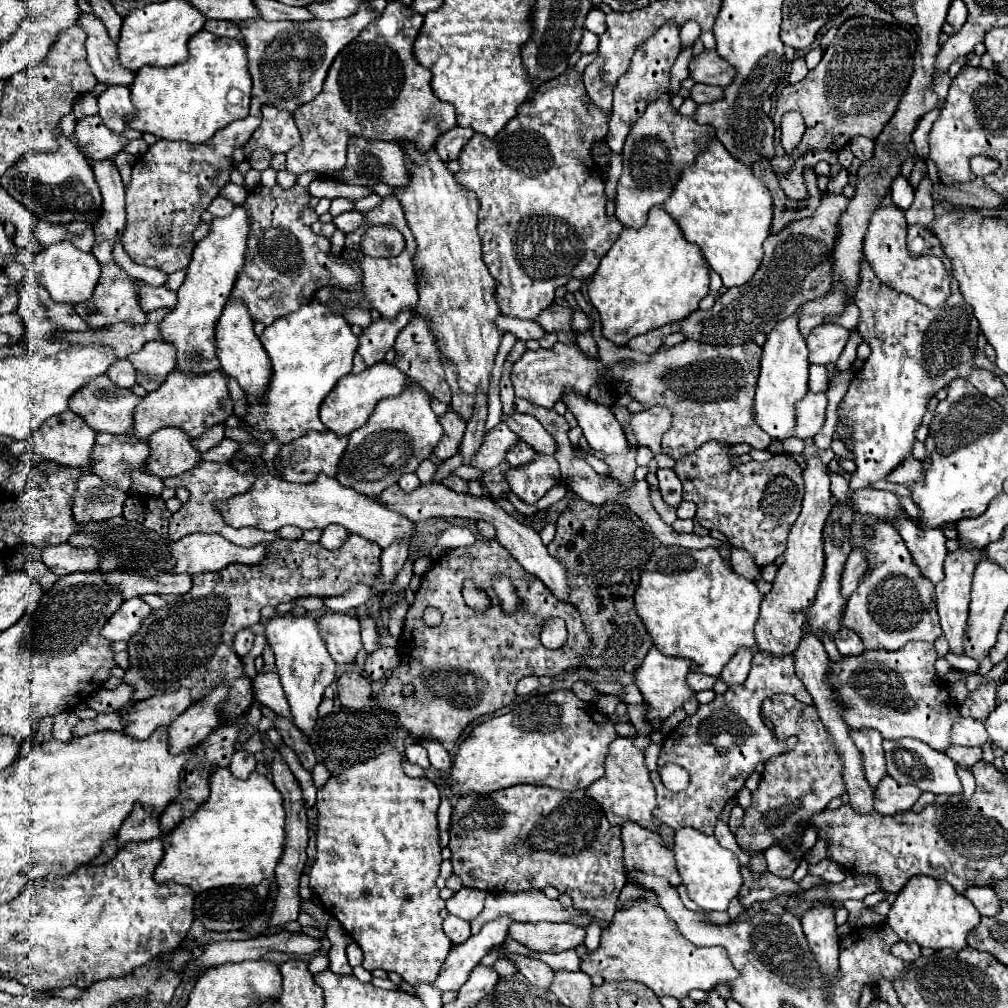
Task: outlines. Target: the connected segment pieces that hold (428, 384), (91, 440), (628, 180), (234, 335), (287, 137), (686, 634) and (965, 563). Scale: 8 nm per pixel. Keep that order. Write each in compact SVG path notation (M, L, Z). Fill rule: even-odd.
M415 314L415 318L399 332L399 336L395 340L395 352L397 352L397 356L395 356L393 364L401 372L405 372L411 380L415 380L419 386L423 386L439 402L443 402L443 404L451 402L451 390L447 386L445 372L443 372L443 366L441 366L441 354L435 348L435 338L431 334L429 322L423 320L423 316Z
M63 412L59 416L53 416L51 420L45 420L29 438L31 444L31 452L35 452L37 456L63 464L63 466L71 466L71 468L83 468L83 472L91 470L89 464L89 452L95 444L95 432L85 424L83 418L75 416L73 412Z
M669 94L647 106L645 114L631 128L623 146L623 174L617 184L615 216L625 228L641 228L651 206L661 206L679 178L681 168L693 164L695 156L713 136L711 126L701 126L693 116L679 116L669 104Z
M227 300L227 308L223 310L219 324L215 324L215 338L221 370L235 378L247 396L263 396L263 392L267 392L267 384L271 378L271 362L261 340L253 332L253 320L247 312L247 306L241 300Z
M265 104L261 112L263 112L263 122L243 148L247 160L251 152L255 152L257 148L265 148L271 154L287 154L293 146L299 146L301 136L293 122L291 112L271 108L269 104Z
M659 546L651 554L651 560L647 562L647 568L643 570L643 576L635 588L635 610L639 612L653 646L665 656L691 660L697 664L699 672L709 676L719 676L739 648L755 648L757 642L753 628L759 618L761 600L763 594L757 590L755 582L729 570L717 548L689 550L681 546Z
M963 544L955 550L949 552L945 558L945 578L943 582L939 582L935 586L937 592L937 608L939 608L939 618L941 618L941 628L943 634L949 640L949 648L955 654L963 654L961 642L963 642L963 634L967 628L967 612L969 612L969 592L971 592L971 578L973 578L973 570L977 566L977 562L983 558L981 552L967 552L967 548L963 548Z

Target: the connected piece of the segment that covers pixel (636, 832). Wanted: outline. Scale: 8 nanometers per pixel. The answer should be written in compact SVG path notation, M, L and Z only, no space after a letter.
M627 820L627 824L621 826L621 840L627 870L641 870L647 874L663 876L673 886L681 884L673 852L661 844L657 832L645 830L639 824L631 824L631 820Z

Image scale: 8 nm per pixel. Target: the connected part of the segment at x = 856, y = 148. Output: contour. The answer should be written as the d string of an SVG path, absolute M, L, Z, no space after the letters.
M855 136L855 138L851 138L851 142L849 142L851 152L853 152L855 158L859 158L861 162L865 162L865 160L871 158L873 146L875 146L873 140L871 140L871 138L865 138L865 136Z

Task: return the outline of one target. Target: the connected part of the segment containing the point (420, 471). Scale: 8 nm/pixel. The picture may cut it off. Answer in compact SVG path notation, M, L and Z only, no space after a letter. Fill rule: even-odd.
M423 460L423 464L419 464L419 468L417 468L415 474L419 476L419 480L423 484L429 484L431 478L433 478L433 474L435 474L435 470L437 470L437 466L431 460Z

